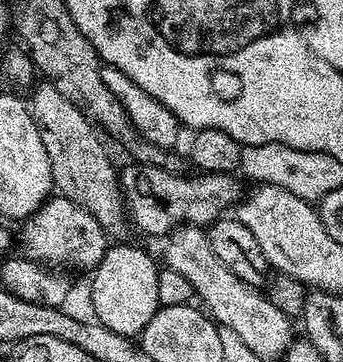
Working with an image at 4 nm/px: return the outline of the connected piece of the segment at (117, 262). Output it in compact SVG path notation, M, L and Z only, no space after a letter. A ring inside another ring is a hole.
M123 243L120 247L108 246L105 257L94 268L91 279L91 307L98 322L113 333L130 337L142 336L149 321L159 312L157 277L160 264L147 251Z

